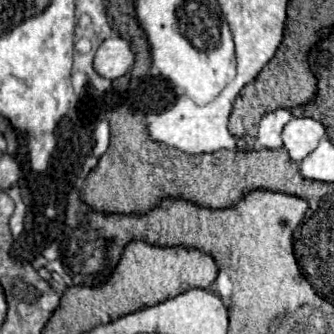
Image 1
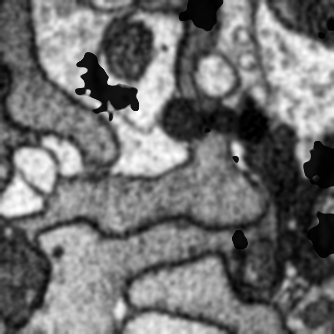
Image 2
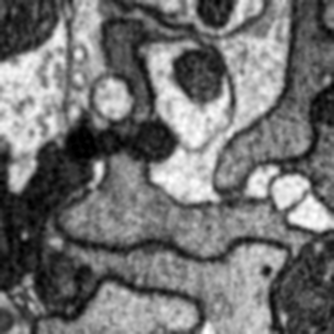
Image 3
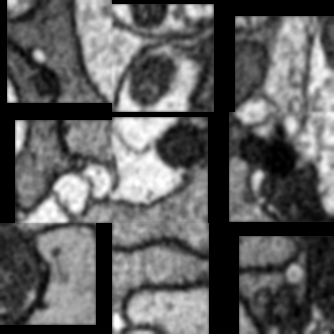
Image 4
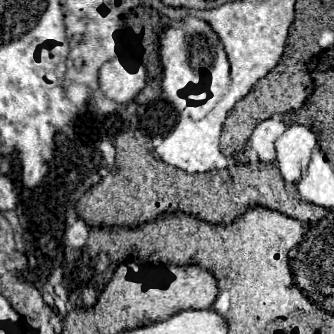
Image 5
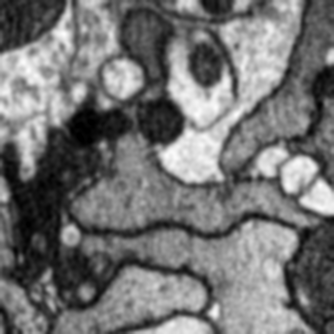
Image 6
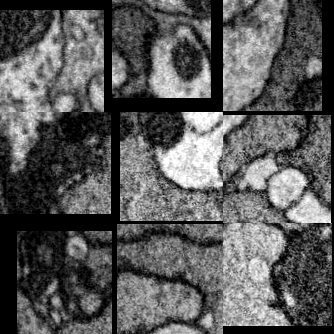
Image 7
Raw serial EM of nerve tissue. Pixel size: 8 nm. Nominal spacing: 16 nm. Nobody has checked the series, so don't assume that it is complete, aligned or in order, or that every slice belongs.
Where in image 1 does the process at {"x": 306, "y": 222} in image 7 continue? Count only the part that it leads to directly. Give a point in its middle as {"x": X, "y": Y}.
{"x": 325, "y": 163}

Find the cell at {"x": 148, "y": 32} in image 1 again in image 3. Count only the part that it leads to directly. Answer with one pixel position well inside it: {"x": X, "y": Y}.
{"x": 192, "y": 94}

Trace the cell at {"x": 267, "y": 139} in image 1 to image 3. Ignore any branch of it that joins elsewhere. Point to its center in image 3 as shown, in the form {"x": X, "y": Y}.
{"x": 257, "y": 183}

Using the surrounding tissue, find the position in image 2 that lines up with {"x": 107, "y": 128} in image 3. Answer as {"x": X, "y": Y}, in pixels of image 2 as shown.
{"x": 223, "y": 106}

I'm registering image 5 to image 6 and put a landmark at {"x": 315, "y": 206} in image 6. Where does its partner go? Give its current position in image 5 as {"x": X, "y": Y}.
{"x": 317, "y": 196}

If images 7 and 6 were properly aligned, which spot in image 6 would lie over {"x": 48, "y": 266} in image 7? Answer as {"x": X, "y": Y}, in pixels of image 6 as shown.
{"x": 42, "y": 255}

